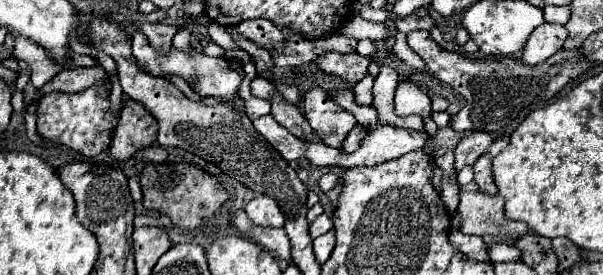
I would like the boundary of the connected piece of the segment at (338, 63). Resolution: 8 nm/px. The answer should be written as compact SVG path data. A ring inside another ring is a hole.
M325 53L317 59L319 69L325 73L333 73L343 77L347 83L359 83L369 67L369 59L363 55L339 55L339 53Z

